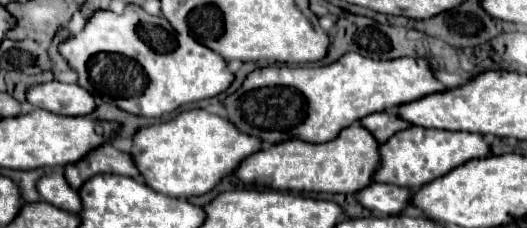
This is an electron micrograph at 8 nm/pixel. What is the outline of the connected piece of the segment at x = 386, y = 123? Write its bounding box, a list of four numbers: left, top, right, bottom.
[360,111,412,143]

